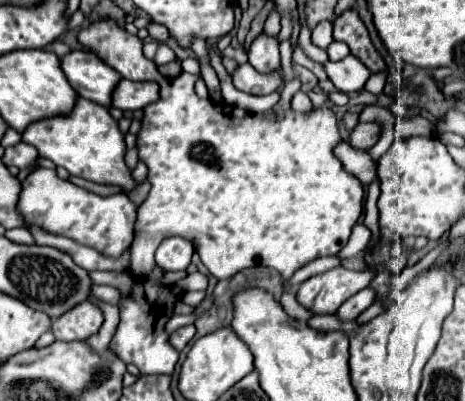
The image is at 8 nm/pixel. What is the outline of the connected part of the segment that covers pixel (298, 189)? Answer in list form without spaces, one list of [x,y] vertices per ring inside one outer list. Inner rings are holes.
[[[100,18],[80,30],[78,42],[112,66],[122,78],[156,82],[160,86],[160,98],[142,108],[142,128],[136,134],[138,158],[148,166],[152,188],[148,198],[138,206],[138,234],[130,258],[134,274],[146,274],[156,266],[156,262],[152,262],[154,252],[168,236],[182,236],[196,242],[204,266],[218,280],[232,278],[236,272],[252,266],[274,268],[280,272],[282,280],[288,280],[304,264],[322,256],[334,256],[346,246],[362,214],[364,190],[354,176],[344,172],[340,160],[332,152],[340,142],[340,134],[338,118],[330,108],[312,108],[310,114],[290,110],[284,120],[274,122],[236,106],[216,104],[210,98],[202,100],[194,92],[196,78],[201,74],[182,72],[180,78],[162,76],[156,64],[142,54],[142,40],[128,34],[110,18]]]

